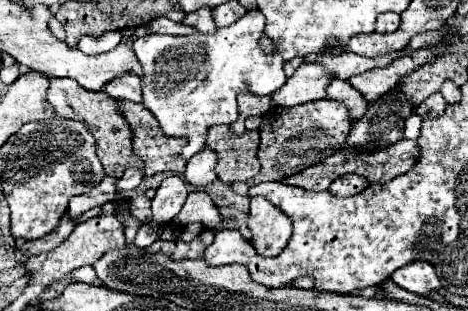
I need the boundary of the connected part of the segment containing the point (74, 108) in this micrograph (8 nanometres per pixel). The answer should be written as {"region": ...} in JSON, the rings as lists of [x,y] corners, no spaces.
{"region":[[[51,79],[51,87],[47,91],[49,103],[55,107],[55,113],[67,119],[77,119],[87,125],[87,129],[93,133],[97,139],[97,155],[105,167],[105,173],[111,177],[121,177],[127,167],[137,167],[143,169],[143,159],[139,159],[133,153],[133,131],[127,119],[123,117],[123,111],[111,99],[105,91],[91,93],[83,87],[79,87],[71,79]]]}

